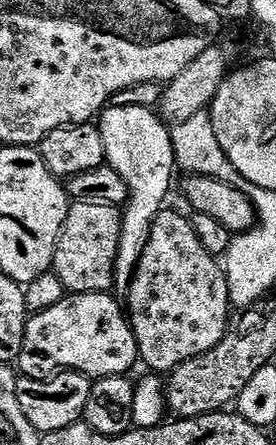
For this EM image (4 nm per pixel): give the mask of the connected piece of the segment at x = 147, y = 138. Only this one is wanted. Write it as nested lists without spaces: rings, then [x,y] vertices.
[[[128,102],[125,106],[108,106],[99,113],[97,127],[101,134],[101,142],[105,142],[105,162],[121,176],[121,182],[127,187],[127,202],[122,205],[119,222],[119,235],[113,248],[113,284],[120,290],[131,286],[137,266],[145,254],[145,246],[149,244],[149,234],[153,230],[153,222],[164,211],[167,195],[171,192],[171,179],[177,176],[175,163],[175,142],[170,127],[161,119],[158,111],[146,108],[143,104]]]

